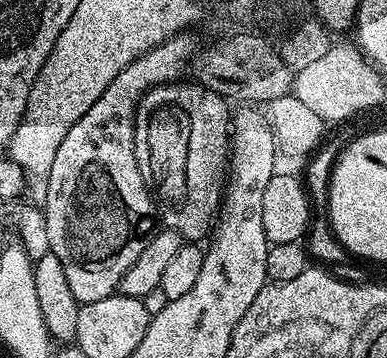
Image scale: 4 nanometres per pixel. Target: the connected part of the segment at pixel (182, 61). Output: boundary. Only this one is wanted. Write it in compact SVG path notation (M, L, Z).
M182 32L168 38L163 44L151 48L146 54L140 54L134 62L127 64L127 68L123 68L123 72L111 80L106 91L67 132L55 154L49 178L45 182L43 225L49 241L49 253L59 256L63 272L67 272L67 284L71 284L71 292L75 292L75 300L79 304L103 300L118 293L127 268L135 264L158 229L157 204L143 180L143 172L139 172L139 160L135 160L133 125L137 119L137 102L150 86L176 82L186 77L195 57L195 45L189 36Z

